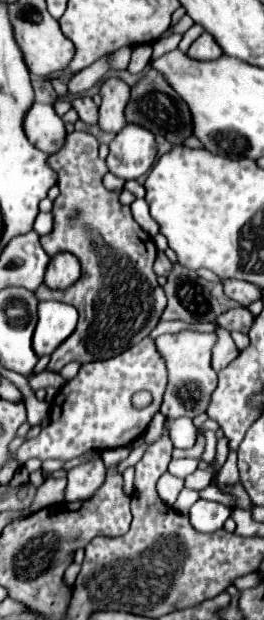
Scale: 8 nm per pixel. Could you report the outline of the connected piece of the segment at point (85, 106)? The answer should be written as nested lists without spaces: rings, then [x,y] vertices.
[[[81,96],[81,98],[75,98],[73,102],[73,108],[77,110],[79,118],[87,124],[97,124],[97,116],[99,116],[99,108],[97,104],[93,102],[91,96]]]

